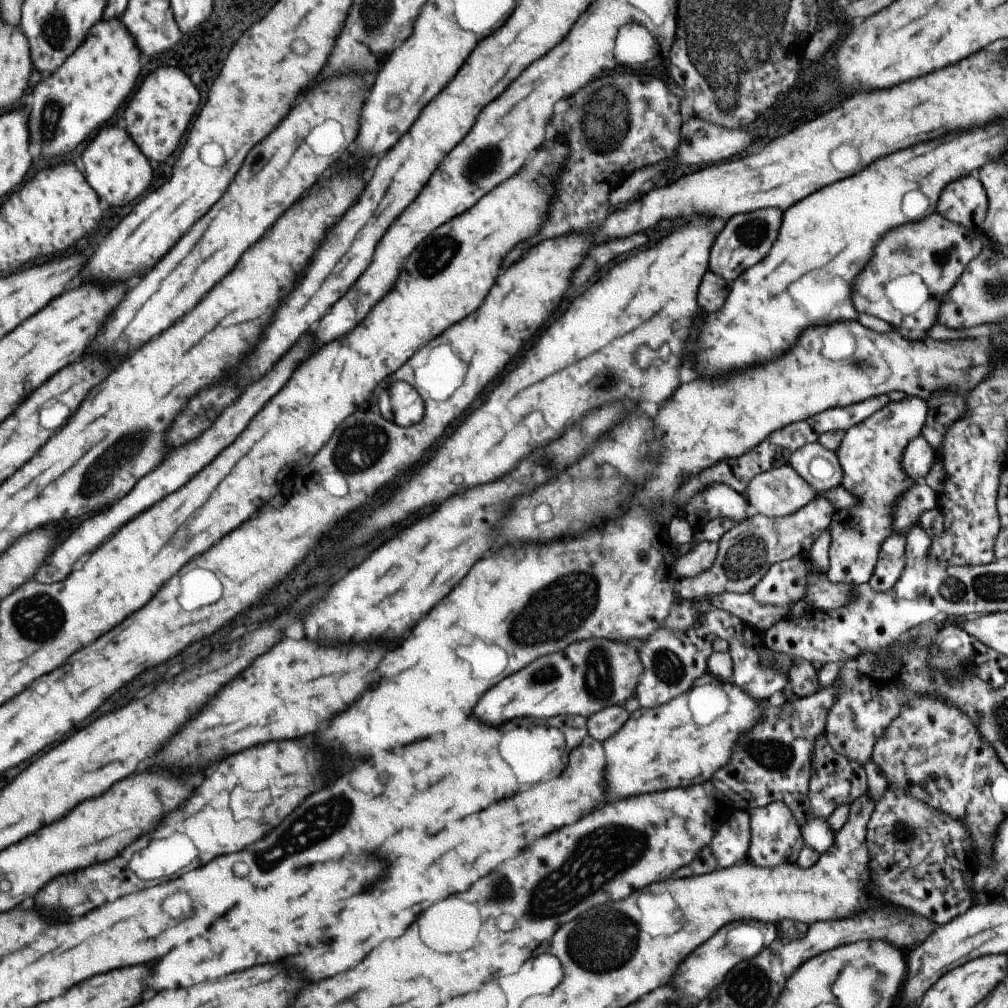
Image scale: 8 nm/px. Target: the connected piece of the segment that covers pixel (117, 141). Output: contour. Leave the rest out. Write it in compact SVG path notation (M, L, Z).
M111 126L101 128L101 132L97 132L95 138L88 142L81 153L81 162L85 170L85 182L99 194L99 198L107 200L111 206L121 206L139 198L153 176L145 156L139 152L126 130Z

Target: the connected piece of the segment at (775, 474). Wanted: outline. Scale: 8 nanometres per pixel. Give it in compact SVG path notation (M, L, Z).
M788 463L754 476L745 491L755 513L769 518L787 516L819 496Z

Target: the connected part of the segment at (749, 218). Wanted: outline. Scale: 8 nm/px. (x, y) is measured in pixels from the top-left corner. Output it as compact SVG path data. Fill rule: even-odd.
M764 208L757 212L747 212L747 214L735 214L727 220L725 228L721 234L715 236L715 242L711 246L709 254L709 270L721 276L725 282L733 282L743 270L749 266L757 264L767 250L771 248L777 228L781 224L781 210L779 208Z

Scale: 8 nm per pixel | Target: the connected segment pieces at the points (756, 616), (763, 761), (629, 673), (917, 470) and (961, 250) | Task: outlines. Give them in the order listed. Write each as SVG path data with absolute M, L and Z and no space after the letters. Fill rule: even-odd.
M722 592L707 594L705 598L709 600L712 608L729 612L763 632L783 619L790 608L790 606L763 606L755 602L749 593Z
M831 683L827 688L815 691L806 697L794 696L792 699L777 700L777 702L775 700L761 700L759 702L759 706L763 710L761 720L749 732L743 732L741 736L737 736L737 740L731 748L731 760L725 766L721 766L717 772L713 772L713 776L711 776L711 784L719 792L725 794L721 798L725 799L729 796L739 798L741 802L744 802L745 810L764 807L771 802L783 802L791 811L791 816L795 818L795 824L801 828L803 822L812 817L807 792L809 792L809 778L811 778L811 772L813 772L813 740L824 734L826 716L833 698L835 698L835 684Z
M587 639L569 644L565 652L541 656L486 690L475 703L471 716L483 724L499 726L499 722L503 724L525 716L551 718L559 714L577 714L588 717L602 708L623 705L627 698L634 696L642 671L634 643ZM549 678L553 678L551 686L547 684Z
M916 436L909 440L901 455L901 470L905 476L911 480L920 482L921 479L929 472L931 465L936 460L934 450L927 444L927 441L921 436Z
M937 212L921 222L895 228L877 242L869 266L853 280L855 312L884 320L907 340L922 340L938 320L941 298L957 282L967 263L981 252L985 241L979 230L959 226Z

